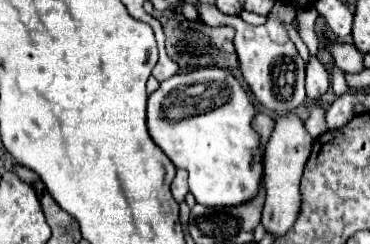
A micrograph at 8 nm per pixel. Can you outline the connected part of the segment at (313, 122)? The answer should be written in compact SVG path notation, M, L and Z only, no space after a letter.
M314 103L308 119L306 119L306 129L312 137L318 137L322 135L324 131L328 131L328 125L326 125L326 109L322 103Z

